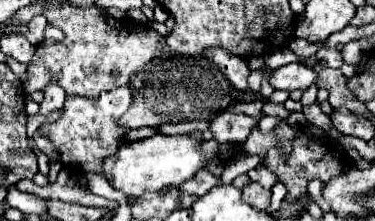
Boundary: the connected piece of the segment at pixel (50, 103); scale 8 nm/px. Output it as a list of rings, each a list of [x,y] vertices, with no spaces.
[[[49,81],[49,85],[43,89],[43,93],[45,93],[45,99],[41,103],[41,111],[39,111],[41,115],[49,115],[51,111],[63,107],[65,91],[61,85],[57,85],[57,81]]]

